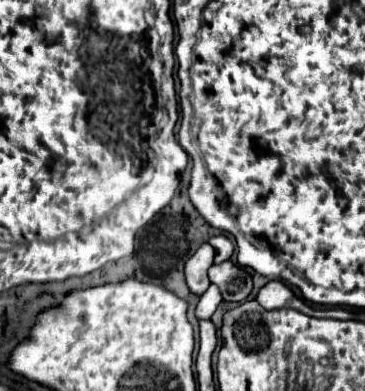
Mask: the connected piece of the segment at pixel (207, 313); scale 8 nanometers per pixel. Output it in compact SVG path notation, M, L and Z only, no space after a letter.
M209 285L209 289L199 297L199 303L195 309L197 319L211 319L219 303L221 303L221 293L217 293L215 285Z

